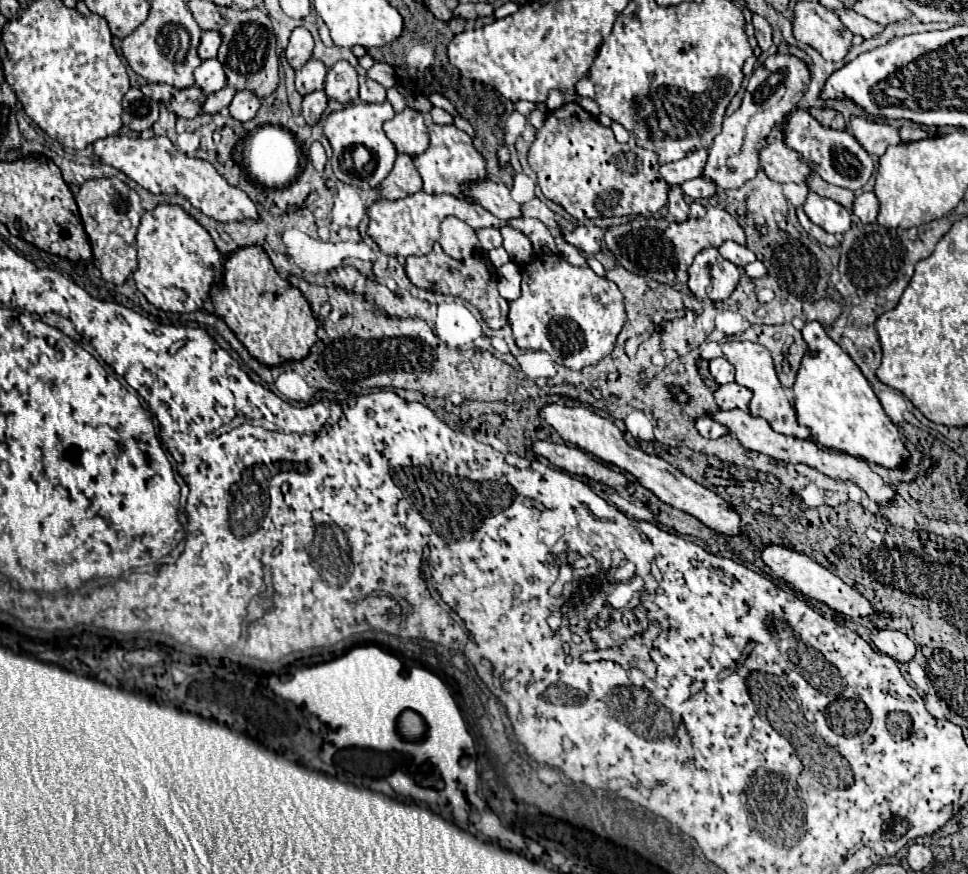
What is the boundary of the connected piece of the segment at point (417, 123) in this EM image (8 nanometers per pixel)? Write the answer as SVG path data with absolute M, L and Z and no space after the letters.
M404 108L384 124L384 132L398 154L408 154L414 158L428 148L428 130L418 110Z

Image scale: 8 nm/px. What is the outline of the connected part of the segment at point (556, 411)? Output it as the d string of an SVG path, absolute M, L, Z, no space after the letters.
M550 404L550 406L542 408L540 414L542 414L542 420L548 422L552 428L556 428L556 432L566 442L576 444L578 448L604 460L606 464L612 464L612 466L618 466L620 470L630 472L644 488L652 490L662 502L692 514L702 524L706 524L708 528L712 528L720 534L728 534L728 536L740 534L740 516L734 512L734 508L724 498L720 498L718 494L696 484L692 478L684 476L680 470L670 466L666 460L662 460L658 456L648 456L646 452L628 446L628 442L622 438L622 432L608 418L602 418L584 406L570 408L570 406L560 406L560 404Z

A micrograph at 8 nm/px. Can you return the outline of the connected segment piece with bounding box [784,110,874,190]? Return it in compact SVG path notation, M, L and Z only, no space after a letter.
M796 110L792 118L788 118L788 132L784 136L784 142L786 146L798 150L802 158L810 162L812 170L830 184L836 184L848 190L860 190L874 172L874 162L870 154L862 150L862 146L850 132L824 128L806 110Z

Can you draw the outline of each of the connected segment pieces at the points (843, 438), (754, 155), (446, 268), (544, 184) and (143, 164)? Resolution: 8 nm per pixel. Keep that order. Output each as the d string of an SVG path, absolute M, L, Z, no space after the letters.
M808 322L802 330L804 340L808 342L810 350L816 350L816 356L806 356L802 360L802 366L796 374L794 382L794 394L796 394L796 414L798 414L798 424L808 426L812 430L812 436L816 438L818 444L822 444L828 450L838 450L854 458L862 458L868 462L874 462L884 468L900 468L908 458L908 450L904 442L900 440L900 432L894 426L894 422L888 418L884 408L880 406L880 400L876 398L872 386L860 372L860 368L852 362L852 358L838 346L834 344L828 336L826 330L822 328L820 322Z
M772 54L768 56L750 76L742 106L724 118L722 132L714 138L708 148L708 162L704 166L704 178L712 180L722 190L740 188L746 180L752 180L758 172L760 148L764 148L766 138L772 128L776 128L784 116L792 110L794 98L802 96L810 84L810 68L806 62L792 54Z
M436 242L430 254L408 256L404 268L406 268L406 276L410 278L414 286L436 292L436 294L452 294L470 302L474 308L478 308L478 312L482 314L482 320L492 330L500 330L502 326L508 324L508 302L500 298L498 286L496 286L496 274L490 274L490 270L486 268L480 256L468 258L468 260L454 260Z
M576 102L548 114L530 148L528 162L538 176L542 194L580 222L602 216L652 216L668 202L658 156L644 148L638 156L632 142L616 142L612 130L604 128Z
M114 134L94 142L94 152L98 160L110 164L124 174L128 174L136 184L144 186L152 194L180 194L184 196L194 208L204 212L206 216L218 222L242 222L242 220L258 220L256 204L236 186L230 186L216 168L200 158L190 158L176 150L176 146L164 138L154 136L150 140L142 138L128 138L124 134Z

